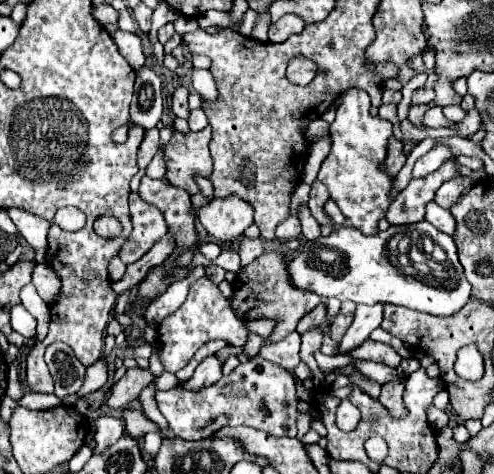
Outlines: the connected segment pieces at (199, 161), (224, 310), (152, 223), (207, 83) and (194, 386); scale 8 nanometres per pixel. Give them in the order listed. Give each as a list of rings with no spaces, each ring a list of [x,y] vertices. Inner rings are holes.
[[[211,126],[201,132],[173,132],[173,138],[163,146],[163,160],[167,166],[165,180],[173,186],[185,188],[189,194],[197,194],[199,186],[195,176],[209,178],[213,172],[213,160],[209,154]]]
[[[205,276],[191,284],[185,304],[177,312],[167,316],[157,326],[157,332],[159,332],[159,342],[163,344],[163,366],[167,372],[177,372],[183,366],[187,366],[193,354],[211,338],[221,338],[233,346],[243,346],[247,340],[245,326],[231,312],[231,306],[221,294],[221,290]]]
[[[131,192],[131,220],[133,220],[133,232],[131,238],[123,244],[119,258],[125,264],[137,262],[143,254],[151,250],[151,246],[161,240],[167,234],[167,224],[163,220],[163,214],[141,200],[137,192]]]
[[[195,70],[193,72],[193,88],[201,94],[201,98],[207,106],[215,104],[219,92],[217,92],[217,84],[215,84],[209,70]]]
[[[209,356],[195,368],[195,374],[189,380],[179,384],[179,388],[195,392],[195,390],[215,384],[219,378],[221,378],[221,362],[215,356]]]

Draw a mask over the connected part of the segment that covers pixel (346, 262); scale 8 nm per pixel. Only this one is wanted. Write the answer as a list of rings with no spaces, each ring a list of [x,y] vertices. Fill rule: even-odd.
[[[425,220],[417,224],[391,226],[385,232],[379,232],[377,236],[363,236],[353,226],[341,226],[325,238],[305,242],[297,252],[297,256],[293,256],[287,262],[287,272],[289,272],[289,282],[297,290],[315,292],[321,298],[337,298],[341,302],[351,300],[355,304],[369,304],[369,306],[377,302],[385,302],[385,304],[389,302],[419,312],[429,312],[435,316],[455,314],[465,306],[465,302],[471,296],[471,284],[465,280],[463,266],[459,264],[457,246],[453,238],[439,232]],[[397,234],[411,234],[415,240],[425,240],[427,236],[431,240],[441,240],[441,248],[445,250],[447,258],[439,262],[429,256],[421,264],[411,262],[407,270],[397,266],[401,264],[399,260],[401,256],[397,256],[397,262],[393,260],[391,264],[387,256],[387,242],[391,236]]]

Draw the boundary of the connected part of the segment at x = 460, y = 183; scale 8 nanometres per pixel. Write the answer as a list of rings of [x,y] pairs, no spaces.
[[[455,178],[455,180],[447,182],[447,184],[443,184],[443,186],[439,188],[439,194],[435,196],[435,202],[437,202],[439,206],[451,210],[451,204],[455,204],[455,202],[461,198],[463,188],[467,186],[465,182],[469,182],[469,178]]]

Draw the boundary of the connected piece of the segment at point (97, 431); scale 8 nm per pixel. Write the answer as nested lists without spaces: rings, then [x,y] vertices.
[[[101,416],[97,420],[89,422],[91,432],[95,436],[95,448],[93,454],[103,454],[111,444],[115,444],[125,432],[123,432],[123,420],[111,418],[111,416]]]

